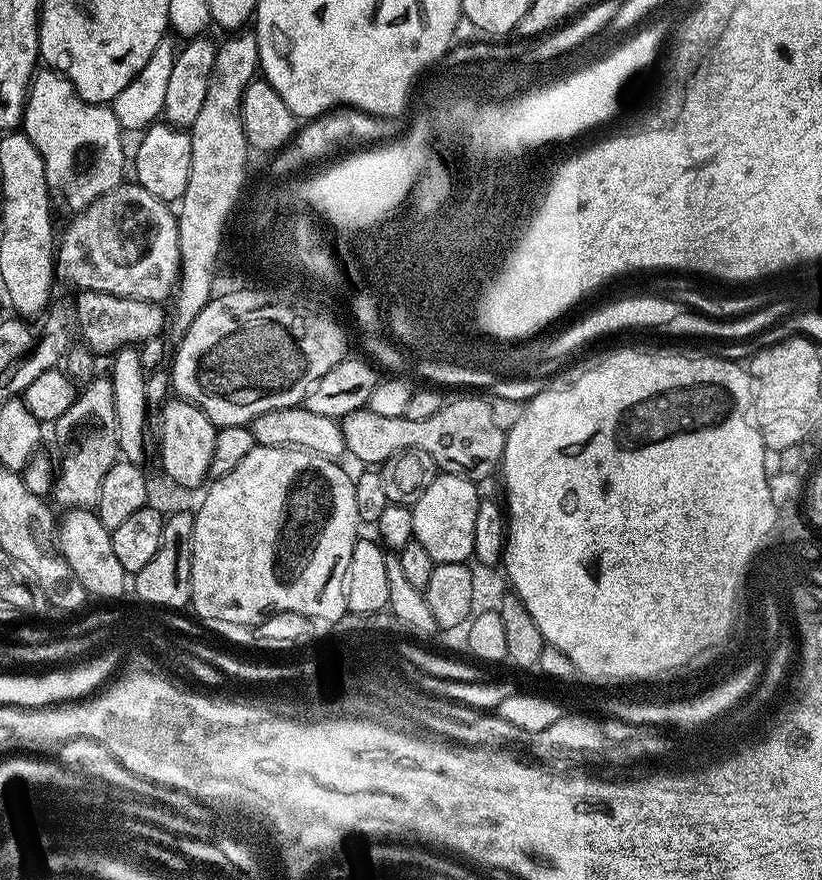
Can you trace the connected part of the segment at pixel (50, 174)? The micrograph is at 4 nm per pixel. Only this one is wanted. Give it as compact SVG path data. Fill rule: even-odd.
M51 70L37 71L28 88L28 100L24 104L22 131L34 142L46 170L48 187L56 192L72 207L79 210L90 206L110 190L114 190L125 179L124 176L124 140L118 118L114 118L108 104L91 104L81 98L74 86L65 76Z

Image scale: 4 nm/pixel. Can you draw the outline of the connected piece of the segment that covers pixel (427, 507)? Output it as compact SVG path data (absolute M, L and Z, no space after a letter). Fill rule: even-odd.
M437 474L426 486L424 493L416 497L411 505L414 518L413 537L430 553L430 558L438 564L471 561L474 550L474 518L478 515L481 493L476 493L477 485L466 476Z

